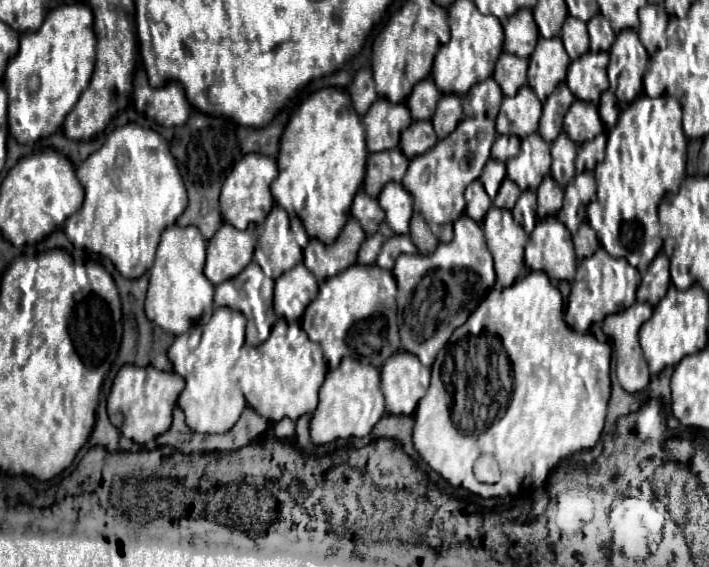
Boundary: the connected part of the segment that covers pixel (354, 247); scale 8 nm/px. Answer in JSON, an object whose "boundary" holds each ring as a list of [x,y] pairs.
{"boundary":[[[350,218],[334,244],[324,246],[320,240],[310,239],[303,250],[303,263],[318,280],[332,278],[356,264],[356,254],[364,238],[366,234],[358,220]]]}

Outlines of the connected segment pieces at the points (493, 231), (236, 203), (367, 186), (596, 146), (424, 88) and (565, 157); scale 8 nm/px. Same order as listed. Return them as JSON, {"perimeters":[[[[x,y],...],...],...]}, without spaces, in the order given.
{"perimeters":[[[[490,208],[482,228],[488,238],[488,248],[494,256],[494,268],[498,276],[496,284],[506,288],[520,276],[524,268],[524,246],[528,234],[512,220],[510,210],[504,208]]],[[[250,154],[244,156],[228,174],[228,178],[222,184],[222,194],[219,197],[220,212],[224,222],[232,224],[238,230],[246,230],[248,224],[264,224],[268,212],[274,206],[274,198],[270,194],[270,182],[278,176],[276,158],[262,156],[262,154]]],[[[376,152],[368,156],[366,166],[366,178],[364,178],[364,192],[372,198],[378,198],[384,184],[392,180],[392,164],[390,164],[390,152]]],[[[598,136],[598,138],[594,138],[592,142],[586,142],[586,144],[580,148],[578,172],[582,172],[582,170],[592,170],[592,166],[600,162],[604,144],[606,144],[606,138],[604,138],[604,136]]],[[[432,78],[420,80],[414,86],[414,90],[412,90],[412,94],[410,94],[408,102],[406,102],[408,108],[410,108],[412,118],[414,120],[430,120],[434,116],[434,108],[438,104],[440,96],[442,94],[438,92],[438,88],[436,88]]],[[[562,132],[552,142],[552,178],[558,180],[558,184],[568,186],[574,180],[574,160],[576,160],[576,144]]]]}

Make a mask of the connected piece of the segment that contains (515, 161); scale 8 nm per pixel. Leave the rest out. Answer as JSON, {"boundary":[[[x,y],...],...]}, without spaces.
{"boundary":[[[530,134],[522,140],[520,154],[506,162],[508,178],[514,180],[520,190],[536,192],[546,174],[550,174],[550,144],[538,134]]]}

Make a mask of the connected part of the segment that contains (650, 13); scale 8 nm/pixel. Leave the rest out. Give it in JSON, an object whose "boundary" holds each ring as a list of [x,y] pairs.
{"boundary":[[[648,4],[640,12],[640,30],[638,36],[648,50],[648,54],[654,54],[660,48],[660,40],[664,38],[668,24],[668,14],[662,4]]]}

